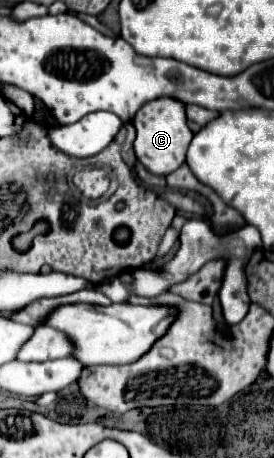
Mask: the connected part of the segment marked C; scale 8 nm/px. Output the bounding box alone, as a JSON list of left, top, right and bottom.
[133,96,193,176]

